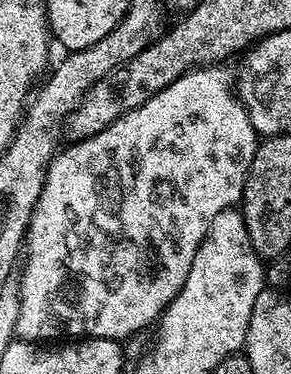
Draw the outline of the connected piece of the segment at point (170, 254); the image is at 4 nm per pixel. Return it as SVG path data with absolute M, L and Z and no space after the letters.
M223 63L213 64L202 68L189 68L188 71L182 73L174 82L170 82L170 86L166 86L166 90L162 90L158 94L154 94L154 98L150 98L142 106L138 106L134 110L130 110L125 116L120 116L110 126L106 126L98 134L94 134L85 140L78 140L69 143L68 149L57 151L52 158L52 163L48 166L48 172L44 176L44 185L42 186L42 194L38 198L38 202L32 207L32 217L28 223L26 233L26 254L28 250L28 261L24 264L24 280L22 279L22 288L25 293L32 292L35 288L44 288L44 308L48 312L56 315L56 320L52 320L48 324L48 328L52 332L76 332L72 334L83 334L88 338L98 340L114 340L124 342L127 336L132 336L135 332L140 332L143 328L150 324L155 325L160 317L164 314L164 309L168 307L168 303L174 299L182 290L182 286L186 282L186 274L190 274L190 266L194 262L194 254L198 254L198 246L204 241L204 235L208 232L210 222L218 214L222 214L222 210L227 208L236 208L244 199L244 183L248 180L248 172L252 168L252 159L258 147L258 133L254 130L254 126L250 122L250 118L246 114L246 110L242 106L239 96L236 94L234 87L234 72L232 72Z

